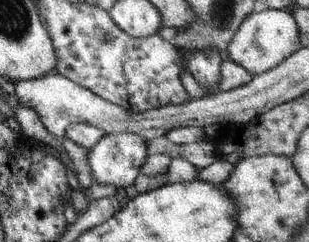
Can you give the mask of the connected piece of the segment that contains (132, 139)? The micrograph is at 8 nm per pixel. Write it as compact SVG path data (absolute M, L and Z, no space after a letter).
M131 133L103 135L88 152L87 162L94 181L101 184L113 184L116 188L131 186L140 173L140 167L146 159L146 140Z

